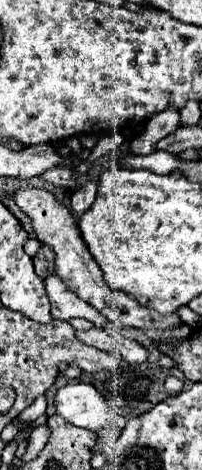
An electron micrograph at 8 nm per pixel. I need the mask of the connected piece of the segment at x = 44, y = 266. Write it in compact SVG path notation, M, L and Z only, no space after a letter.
M41 245L36 256L33 258L33 266L36 274L41 278L46 278L54 273L55 255L46 245Z

